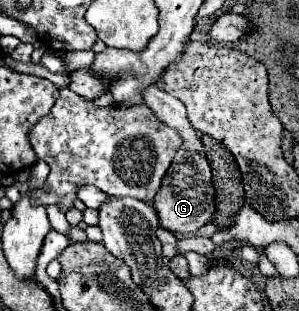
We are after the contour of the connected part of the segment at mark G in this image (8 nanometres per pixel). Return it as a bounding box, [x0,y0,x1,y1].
[153,146,215,234]

